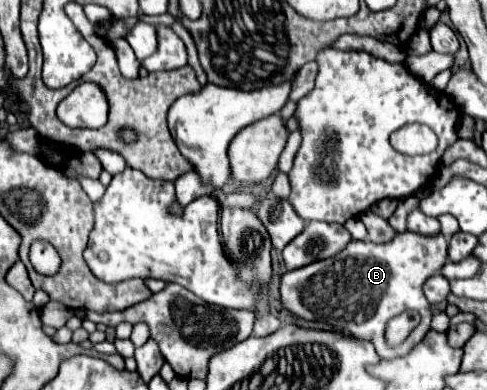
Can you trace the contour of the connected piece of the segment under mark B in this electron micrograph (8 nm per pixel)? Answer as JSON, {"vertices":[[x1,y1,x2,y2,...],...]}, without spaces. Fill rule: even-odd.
{"vertices":[[404,231,404,233,396,233,392,241,388,243,372,243,372,241,350,241,348,247,344,251,340,251,336,257,324,259,324,261,314,261,312,265,300,267,296,271,286,271,282,275,282,283,280,283,280,293,282,293,282,301,284,307,288,311,292,311,294,315,306,319,306,321,318,321,318,323,328,323,334,329,344,329,346,333,350,333,356,339,364,339,370,341,376,349,376,353,382,359,392,359,392,357,400,357,404,353,408,353,430,329,430,303,426,301,426,297,422,295,422,285,428,277,432,277,434,273,440,271,440,267,446,263,448,259,448,239,444,239,442,233,438,233,436,237,432,235,418,235,412,231],[404,311,418,311,422,321,418,327,414,327,414,331,408,335,408,341,404,341,398,347,392,347,386,343,386,323,404,313]]}

